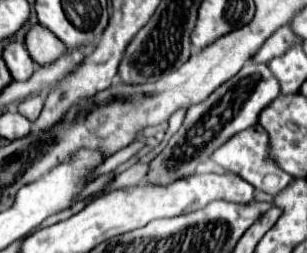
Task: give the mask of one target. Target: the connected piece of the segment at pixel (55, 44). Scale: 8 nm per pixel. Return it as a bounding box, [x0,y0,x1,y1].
[26,26,66,66]

